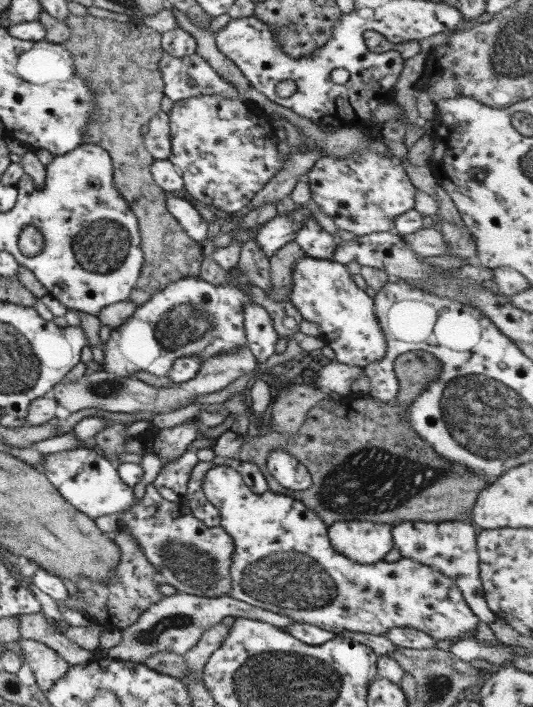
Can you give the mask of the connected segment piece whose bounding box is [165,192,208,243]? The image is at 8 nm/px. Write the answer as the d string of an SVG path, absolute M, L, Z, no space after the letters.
M165 193L167 194L168 210L181 224L184 232L187 232L188 236L198 243L205 240L208 234L208 224L196 206L187 199L175 197L172 193Z

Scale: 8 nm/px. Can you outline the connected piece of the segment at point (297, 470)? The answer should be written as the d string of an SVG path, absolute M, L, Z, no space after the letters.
M274 449L266 464L270 474L286 488L306 490L311 485L311 474L307 468L282 449Z

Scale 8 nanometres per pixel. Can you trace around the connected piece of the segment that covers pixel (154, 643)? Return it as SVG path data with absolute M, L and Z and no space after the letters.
M176 593L162 597L142 612L133 625L120 630L121 641L110 648L107 652L108 658L120 663L142 664L150 657L150 654L156 654L157 652L184 655L188 649L196 646L206 629L220 623L222 618L226 618L226 616L261 619L262 622L273 624L283 631L286 630L287 626L295 623L293 618L258 608L258 606L248 605L247 602L239 601L230 595L210 598Z

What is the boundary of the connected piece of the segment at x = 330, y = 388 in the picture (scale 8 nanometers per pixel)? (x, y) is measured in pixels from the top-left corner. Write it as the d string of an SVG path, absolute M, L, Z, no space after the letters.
M336 360L331 361L317 372L314 387L341 397L348 396L352 383L358 380L360 373L365 374L363 368L364 366L350 366Z

